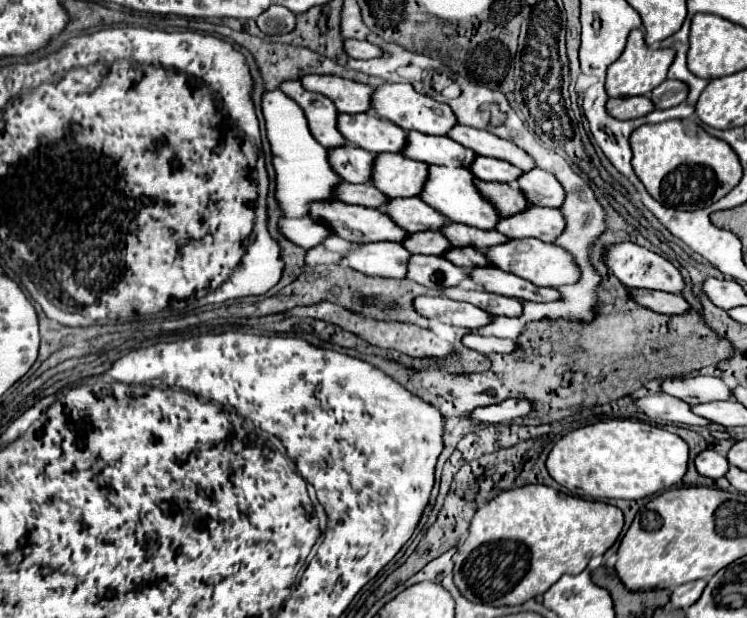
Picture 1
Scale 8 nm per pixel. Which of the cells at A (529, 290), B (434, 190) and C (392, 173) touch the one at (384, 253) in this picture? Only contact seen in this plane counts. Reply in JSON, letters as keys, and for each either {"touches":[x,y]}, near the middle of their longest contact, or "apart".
{"A":"apart","B":"apart","C":"apart"}

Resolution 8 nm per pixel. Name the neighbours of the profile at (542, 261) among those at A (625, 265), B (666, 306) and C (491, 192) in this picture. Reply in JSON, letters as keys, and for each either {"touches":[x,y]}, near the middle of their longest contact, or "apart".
{"A":"apart","B":"apart","C":"apart"}

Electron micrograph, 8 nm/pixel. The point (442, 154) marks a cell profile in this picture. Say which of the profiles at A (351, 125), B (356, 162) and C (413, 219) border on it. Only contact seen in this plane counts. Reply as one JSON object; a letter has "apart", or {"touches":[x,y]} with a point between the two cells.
{"A":{"touches":[406,141]},"B":"apart","C":"apart"}

